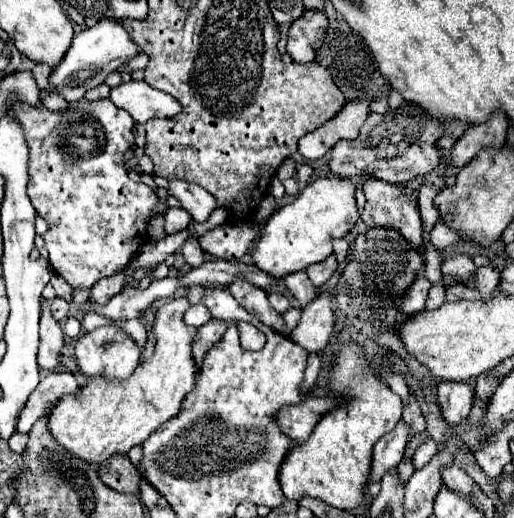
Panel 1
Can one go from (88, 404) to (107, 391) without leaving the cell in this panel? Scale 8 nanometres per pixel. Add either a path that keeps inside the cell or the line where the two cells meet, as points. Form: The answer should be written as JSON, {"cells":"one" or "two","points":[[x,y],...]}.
{"cells":"one","points":[[99,399]]}

